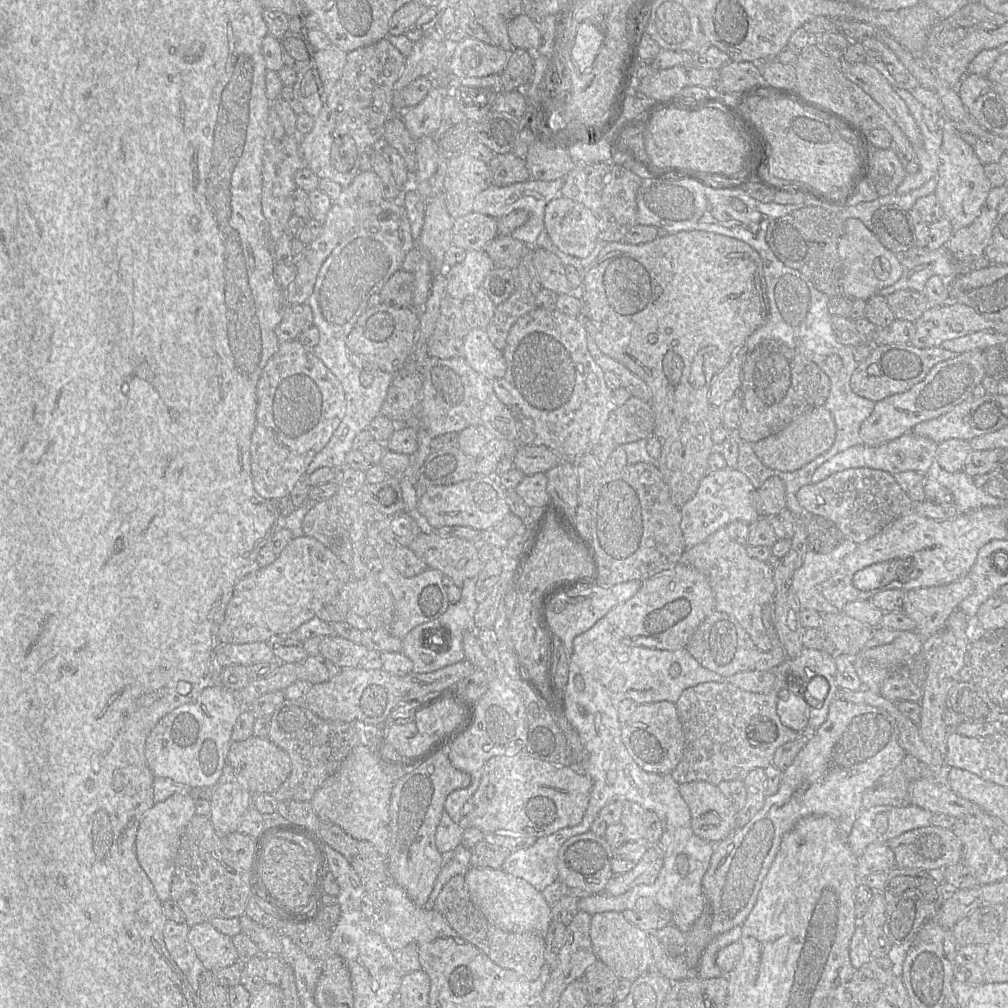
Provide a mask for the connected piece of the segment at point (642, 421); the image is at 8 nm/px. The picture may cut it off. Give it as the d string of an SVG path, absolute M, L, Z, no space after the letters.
M631 396L618 406L605 425L618 445L625 445L654 435L655 416L653 405L638 397Z

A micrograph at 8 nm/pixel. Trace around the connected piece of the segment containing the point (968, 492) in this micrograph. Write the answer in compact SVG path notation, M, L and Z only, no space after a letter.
M935 458L925 476L937 481L953 494L953 504L961 514L982 507L998 507L1005 503L1005 500L976 487L973 477L965 472L947 472Z

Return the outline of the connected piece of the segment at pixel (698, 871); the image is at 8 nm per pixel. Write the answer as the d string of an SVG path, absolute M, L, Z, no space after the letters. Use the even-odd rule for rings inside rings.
M606 617L576 636L570 657L568 683L563 689L564 717L579 734L587 752L587 759L579 770L593 783L588 807L578 825L540 837L529 848L510 852L501 869L522 878L542 892L558 880L558 852L569 838L590 831L599 811L608 802L621 800L638 803L646 811L655 812L663 825L663 834L658 845L663 851L664 864L658 877L650 885L637 885L617 896L605 891L585 895L579 899L577 907L579 911L592 916L601 912L634 910L638 898L651 898L660 908L671 914L673 924L646 932L657 937L670 955L684 954L685 934L704 909L702 878L709 867L714 844L694 834L690 809L679 792L679 784L671 774L646 772L631 757L622 741L618 707L625 699L632 699L638 704L661 701L676 704L684 690L705 682L724 683L727 679L700 665L686 647L668 651L626 645L615 634ZM673 664L679 664L681 667L678 677L670 674Z

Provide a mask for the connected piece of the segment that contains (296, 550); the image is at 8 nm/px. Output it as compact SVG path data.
M313 537L293 538L276 560L258 571L238 580L227 605L225 618L219 627L221 645L266 642L276 635L288 635L311 619L327 623L345 621L349 613L346 584L350 580L350 569L331 551Z

